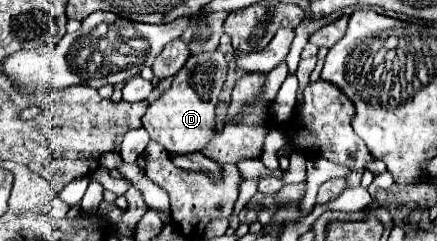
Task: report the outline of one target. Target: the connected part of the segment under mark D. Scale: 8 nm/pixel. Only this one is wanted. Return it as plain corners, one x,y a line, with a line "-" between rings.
218,49
190,55
188,63
174,75
172,87
164,91
154,103
148,105
142,125
150,133
150,137
172,153
186,155
200,151
214,129
214,117
216,117
214,107
224,87
226,71
228,71
226,55
220,53

